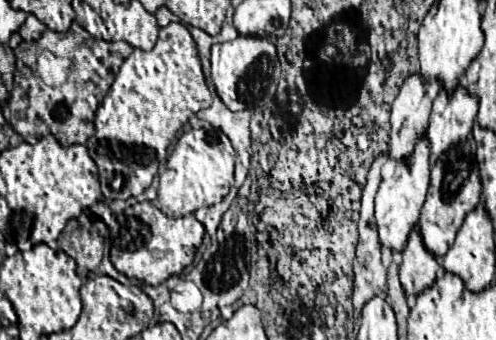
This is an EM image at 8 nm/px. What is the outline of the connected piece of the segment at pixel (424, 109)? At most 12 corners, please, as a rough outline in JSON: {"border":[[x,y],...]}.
{"border":[[409,75],[391,107],[389,155],[411,155],[441,81]]}

